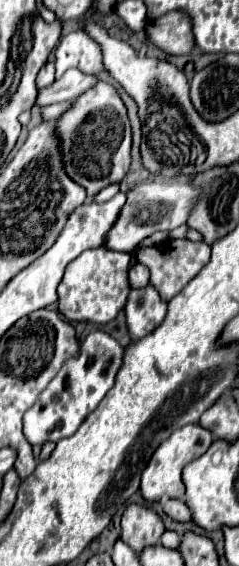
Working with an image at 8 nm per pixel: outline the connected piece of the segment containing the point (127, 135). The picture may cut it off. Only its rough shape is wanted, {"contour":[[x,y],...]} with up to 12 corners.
{"contour":[[100,81],[58,119],[88,199],[128,173],[130,119]]}

